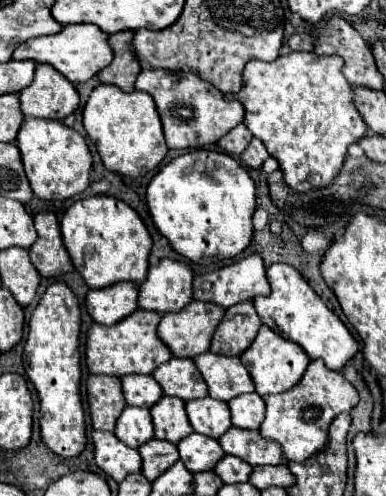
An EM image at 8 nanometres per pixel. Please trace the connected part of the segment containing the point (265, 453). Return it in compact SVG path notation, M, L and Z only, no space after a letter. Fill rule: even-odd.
M230 427L218 443L222 445L226 455L234 455L244 459L250 465L278 465L282 463L280 445L274 441L266 441L254 429Z

